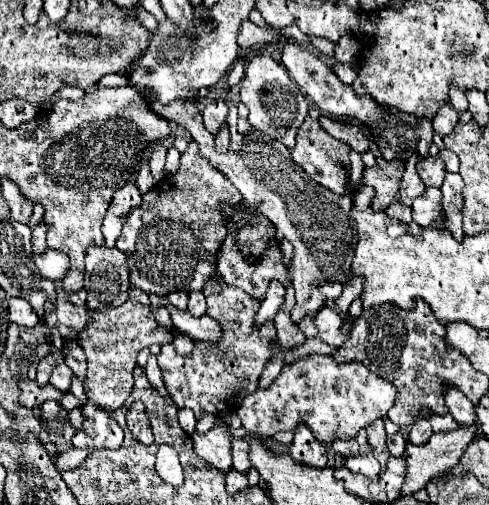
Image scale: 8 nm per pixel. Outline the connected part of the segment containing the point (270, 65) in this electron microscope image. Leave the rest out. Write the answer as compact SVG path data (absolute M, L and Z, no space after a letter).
M266 54L254 56L246 66L246 74L240 86L240 100L248 106L248 120L256 130L280 140L288 150L294 148L296 132L308 114L308 100L296 82L286 74L282 64Z

